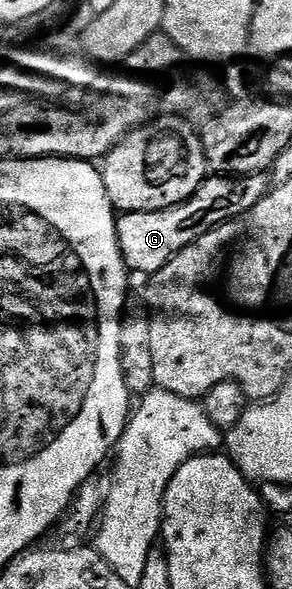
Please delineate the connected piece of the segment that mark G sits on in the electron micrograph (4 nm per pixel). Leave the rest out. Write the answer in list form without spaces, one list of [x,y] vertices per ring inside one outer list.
[[[261,175],[252,177],[210,176],[201,182],[194,197],[181,205],[158,213],[121,213],[117,217],[117,242],[125,268],[130,274],[157,273],[171,263],[185,248],[228,221],[242,220],[270,192],[271,185]]]

